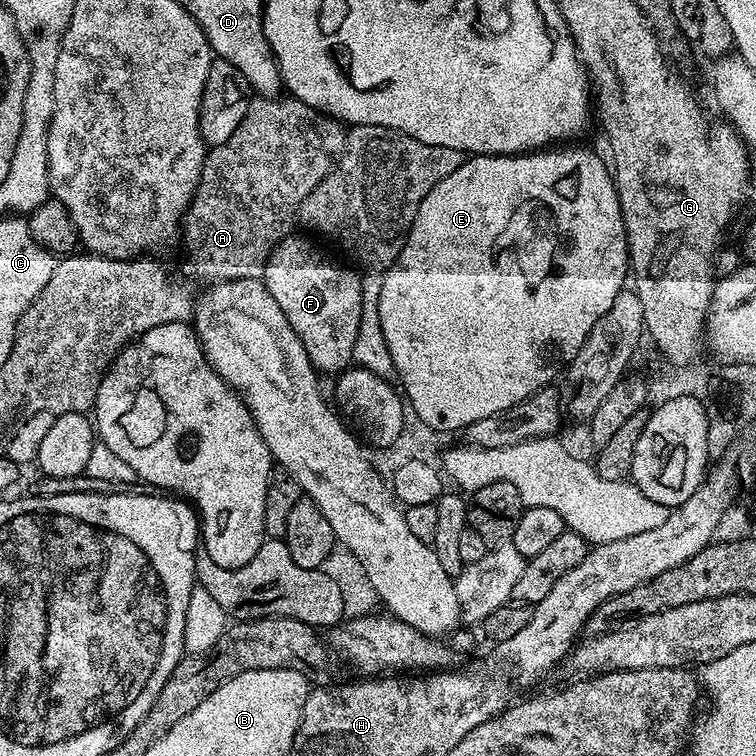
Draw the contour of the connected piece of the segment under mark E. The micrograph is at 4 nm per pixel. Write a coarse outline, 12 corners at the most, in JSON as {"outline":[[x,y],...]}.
{"outline":[[472,156],[378,318],[434,431],[561,375],[625,291],[605,157]]}

